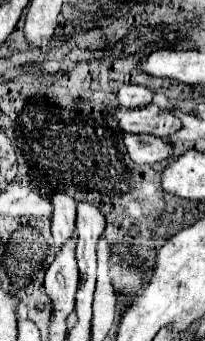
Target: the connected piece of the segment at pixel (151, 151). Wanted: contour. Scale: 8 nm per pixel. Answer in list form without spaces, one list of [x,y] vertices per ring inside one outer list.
[[[125,134],[123,142],[129,158],[137,164],[155,164],[173,154],[169,142],[151,134]]]

